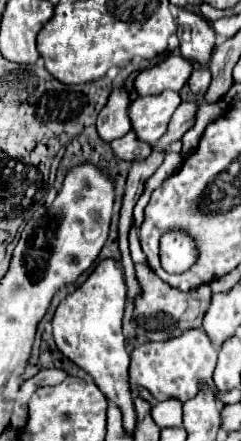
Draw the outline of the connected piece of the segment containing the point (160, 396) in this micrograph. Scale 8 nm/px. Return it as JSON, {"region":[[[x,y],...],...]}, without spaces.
{"region":[[[203,329],[183,331],[183,335],[175,339],[169,339],[169,341],[165,339],[159,343],[149,341],[133,349],[131,367],[129,367],[129,383],[149,389],[157,401],[177,399],[185,403],[185,399],[193,399],[199,393],[199,387],[215,389],[215,383],[211,379],[215,371],[215,361],[217,361],[217,351],[211,339],[207,339],[207,333]]]}

